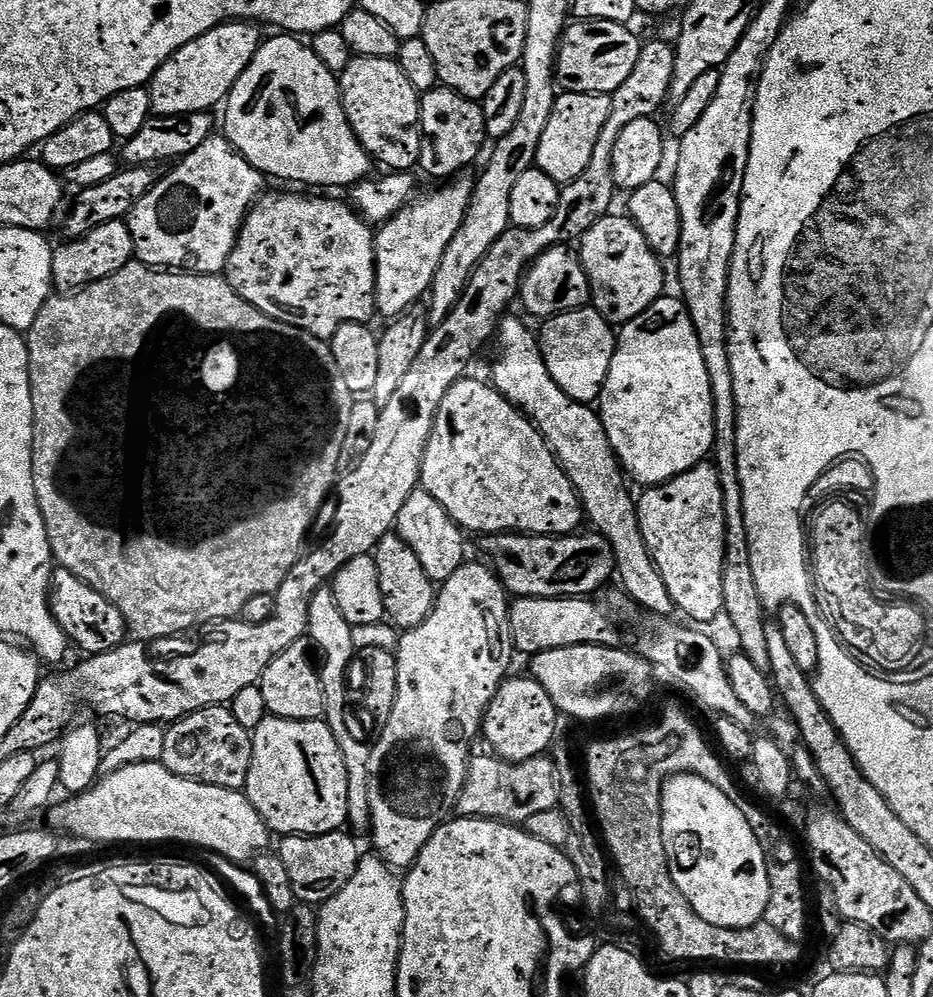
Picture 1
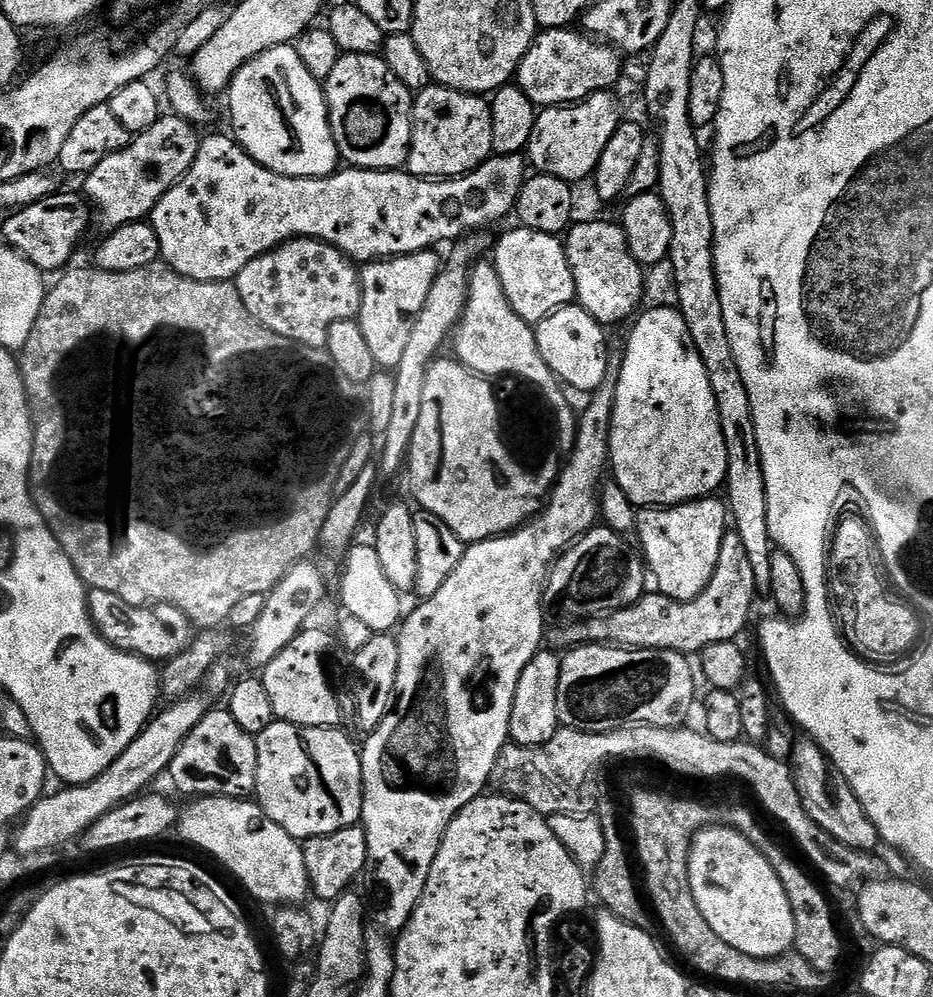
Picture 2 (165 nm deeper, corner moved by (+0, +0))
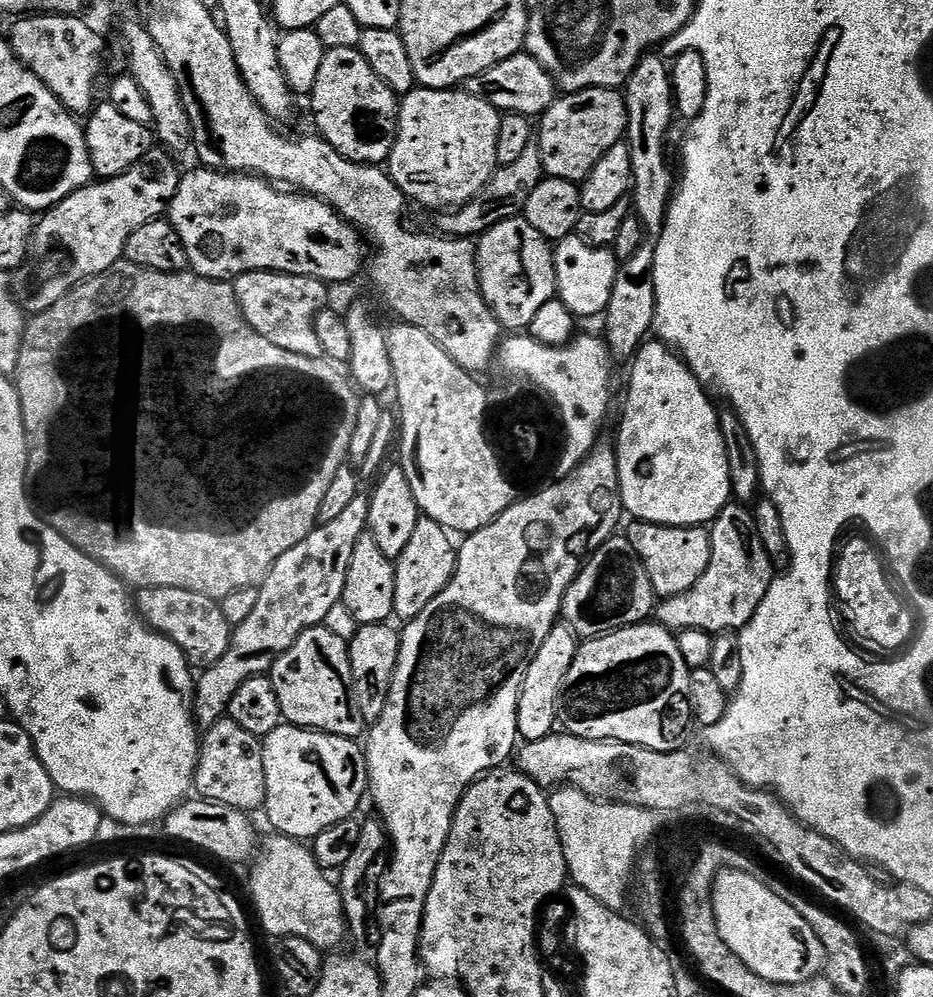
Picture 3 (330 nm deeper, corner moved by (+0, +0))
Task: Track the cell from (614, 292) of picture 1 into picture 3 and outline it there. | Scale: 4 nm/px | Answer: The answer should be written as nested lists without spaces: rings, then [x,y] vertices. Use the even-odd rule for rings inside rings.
[[[575,234],[555,241],[554,270],[556,271],[556,294],[573,316],[599,317],[610,302],[610,294],[614,291],[614,278],[620,269],[612,248],[599,248],[582,242]]]

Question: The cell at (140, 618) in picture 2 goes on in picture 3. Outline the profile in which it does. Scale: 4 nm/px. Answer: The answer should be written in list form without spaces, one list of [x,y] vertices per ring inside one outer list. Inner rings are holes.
[[[154,586],[140,588],[134,596],[134,607],[141,620],[153,632],[162,634],[182,650],[193,669],[203,670],[214,666],[222,654],[232,647],[234,625],[226,622],[220,609],[220,601],[194,590],[182,590],[178,586]]]

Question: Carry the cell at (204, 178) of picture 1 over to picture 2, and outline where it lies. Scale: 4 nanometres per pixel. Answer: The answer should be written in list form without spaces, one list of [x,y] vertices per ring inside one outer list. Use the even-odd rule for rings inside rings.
[[[231,135],[207,136],[200,141],[200,149],[190,166],[190,170],[179,180],[174,187],[154,206],[150,223],[154,234],[158,234],[158,246],[160,247],[160,260],[173,272],[182,274],[191,280],[202,282],[214,282],[223,284],[235,281],[236,275],[254,258],[258,258],[263,252],[271,252],[278,245],[284,244],[287,240],[297,240],[299,236],[308,236],[312,240],[321,240],[330,246],[334,246],[339,252],[344,253],[353,262],[371,262],[374,260],[387,260],[393,256],[409,256],[415,252],[426,252],[435,249],[435,244],[443,240],[455,242],[469,234],[479,233],[484,230],[487,224],[496,224],[503,216],[511,217],[516,210],[516,203],[520,197],[520,191],[526,179],[526,160],[521,154],[506,154],[505,156],[491,155],[486,162],[482,162],[472,172],[465,176],[457,176],[450,180],[430,180],[426,176],[414,176],[407,170],[370,170],[369,168],[353,168],[351,166],[341,167],[330,176],[323,178],[294,178],[283,176],[274,170],[266,170],[246,150],[236,143]]]

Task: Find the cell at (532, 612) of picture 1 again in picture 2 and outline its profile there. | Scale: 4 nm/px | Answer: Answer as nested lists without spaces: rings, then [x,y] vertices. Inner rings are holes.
[[[728,530],[724,534],[714,578],[710,578],[706,590],[702,590],[698,598],[675,600],[652,590],[641,596],[640,600],[631,604],[629,608],[560,626],[553,636],[551,633],[550,644],[552,640],[551,647],[556,650],[568,650],[582,644],[609,643],[617,648],[645,648],[699,654],[706,646],[714,646],[714,642],[736,640],[748,622],[752,603],[757,603],[757,600],[754,569],[750,566],[750,558],[746,558],[742,538],[738,538],[736,531]]]

